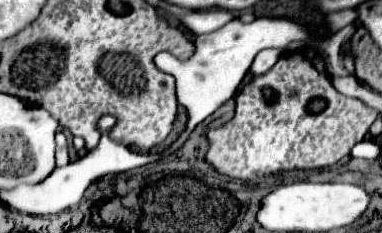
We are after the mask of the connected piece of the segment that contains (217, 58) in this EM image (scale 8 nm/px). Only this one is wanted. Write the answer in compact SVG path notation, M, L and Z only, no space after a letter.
M232 19L230 23L226 23L226 27L214 31L214 33L208 33L208 35L200 35L196 39L194 57L190 57L186 61L180 61L166 51L158 53L156 67L160 71L174 75L178 103L182 107L186 107L186 111L188 111L186 131L176 141L176 147L180 147L188 139L188 135L196 129L198 123L202 123L206 117L210 117L216 109L220 109L228 99L232 99L236 95L236 91L238 91L244 75L248 73L248 67L252 65L258 51L268 49L268 47L284 49L292 41L308 43L308 41L312 41L312 35L308 33L306 27L296 25L294 21L288 21L288 19L256 19L252 23L240 23L238 19Z

